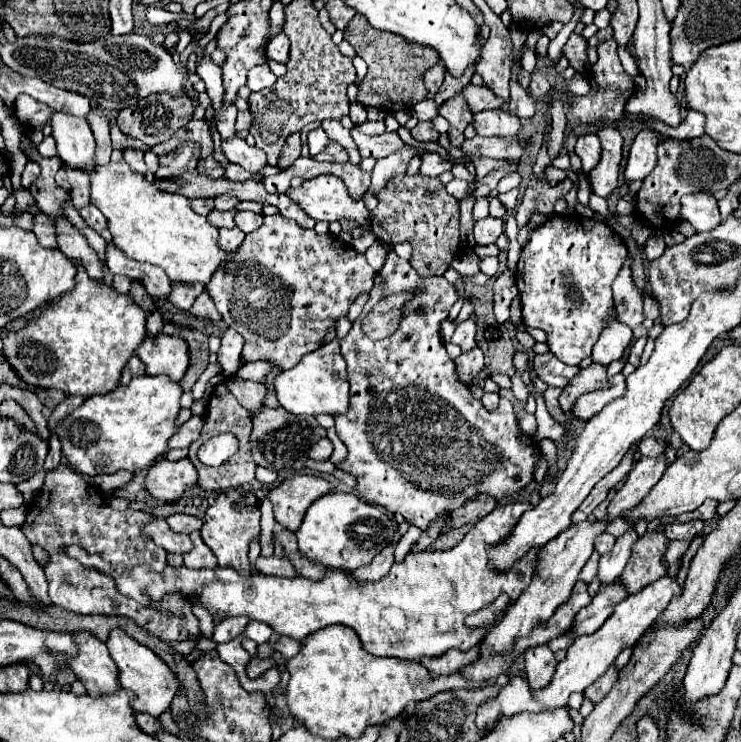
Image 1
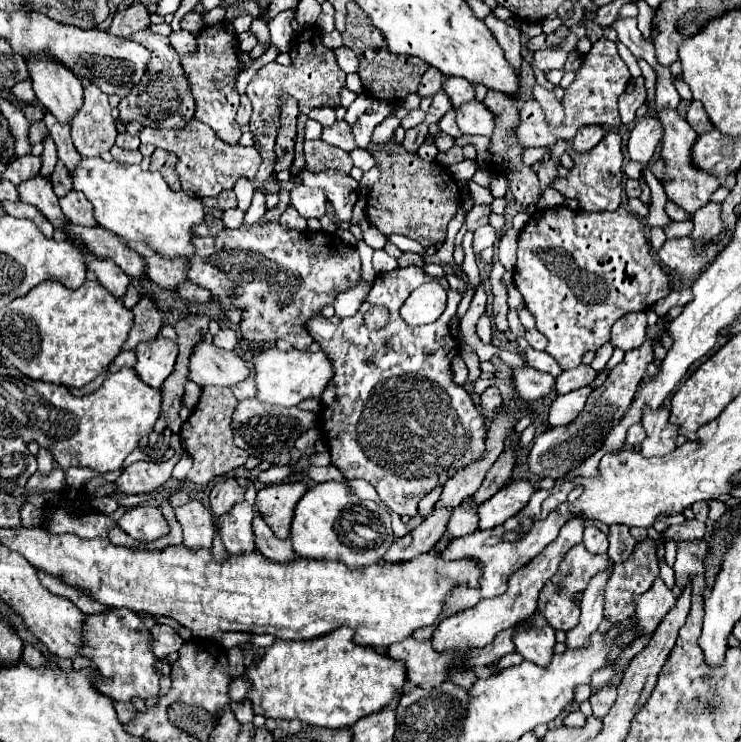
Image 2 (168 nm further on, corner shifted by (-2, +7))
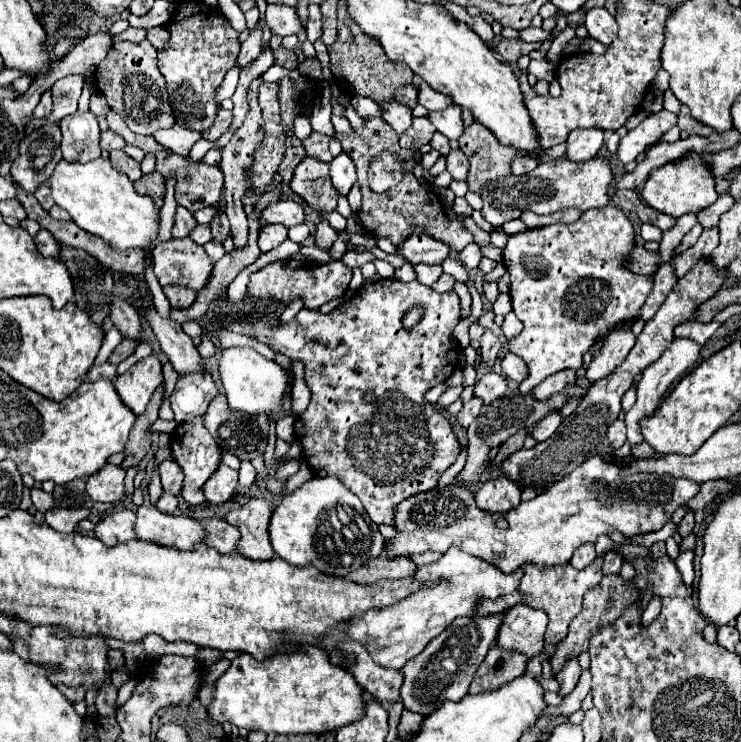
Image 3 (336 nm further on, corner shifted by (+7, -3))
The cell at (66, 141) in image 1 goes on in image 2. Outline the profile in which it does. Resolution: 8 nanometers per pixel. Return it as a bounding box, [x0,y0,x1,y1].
[26,56,82,124]

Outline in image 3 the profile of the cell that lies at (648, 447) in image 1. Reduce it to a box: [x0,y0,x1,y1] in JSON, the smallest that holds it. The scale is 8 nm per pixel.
[607,420,625,450]

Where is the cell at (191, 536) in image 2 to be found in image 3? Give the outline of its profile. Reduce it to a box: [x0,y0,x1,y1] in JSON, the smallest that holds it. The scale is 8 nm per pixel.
[157,492,179,514]

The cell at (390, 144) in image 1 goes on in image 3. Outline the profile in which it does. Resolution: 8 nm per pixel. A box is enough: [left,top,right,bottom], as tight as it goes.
[303,132,333,164]

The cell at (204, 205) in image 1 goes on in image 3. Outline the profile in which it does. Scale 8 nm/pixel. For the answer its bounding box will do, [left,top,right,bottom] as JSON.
[209,210,229,244]

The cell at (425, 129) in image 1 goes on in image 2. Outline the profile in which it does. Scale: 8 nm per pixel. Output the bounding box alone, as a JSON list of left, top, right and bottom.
[402,110,426,128]

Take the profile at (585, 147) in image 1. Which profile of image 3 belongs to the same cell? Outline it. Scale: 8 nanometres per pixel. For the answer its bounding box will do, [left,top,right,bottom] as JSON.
[567,128,603,162]

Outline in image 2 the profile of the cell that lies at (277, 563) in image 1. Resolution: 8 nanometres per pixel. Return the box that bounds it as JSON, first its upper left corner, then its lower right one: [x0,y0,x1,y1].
[220,502,258,554]

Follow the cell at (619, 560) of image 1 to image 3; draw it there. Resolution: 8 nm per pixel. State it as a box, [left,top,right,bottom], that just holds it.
[555,658,581,696]

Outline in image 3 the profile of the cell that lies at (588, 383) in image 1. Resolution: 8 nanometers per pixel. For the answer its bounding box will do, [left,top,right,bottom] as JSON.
[533,368,575,400]

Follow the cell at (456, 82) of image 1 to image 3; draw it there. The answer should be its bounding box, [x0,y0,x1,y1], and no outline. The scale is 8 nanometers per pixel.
[401,118,433,148]

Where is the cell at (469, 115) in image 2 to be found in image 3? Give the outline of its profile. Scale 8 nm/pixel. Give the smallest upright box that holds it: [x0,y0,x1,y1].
[427,106,463,140]

